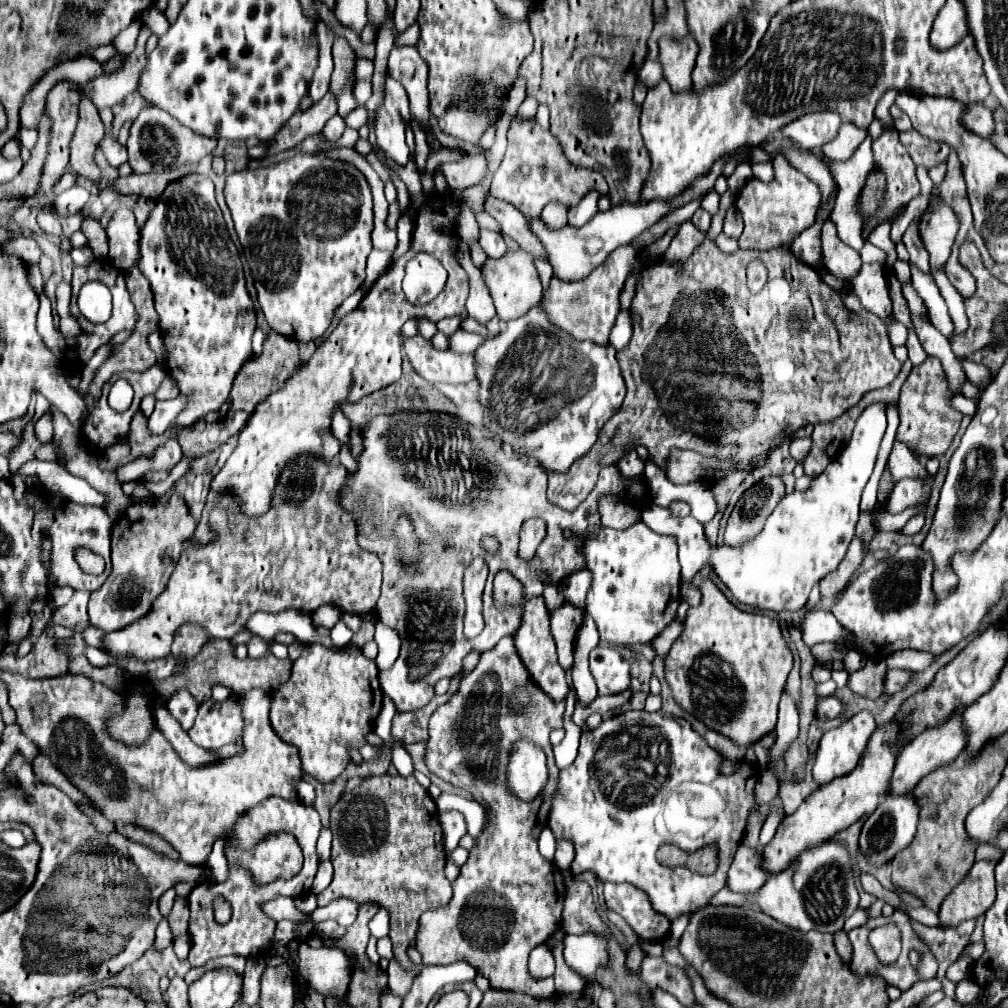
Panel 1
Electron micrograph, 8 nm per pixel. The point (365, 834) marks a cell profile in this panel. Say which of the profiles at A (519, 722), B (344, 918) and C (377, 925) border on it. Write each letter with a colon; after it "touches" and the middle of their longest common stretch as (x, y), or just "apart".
A: touches (433, 909)
B: touches (340, 898)
C: touches (389, 917)

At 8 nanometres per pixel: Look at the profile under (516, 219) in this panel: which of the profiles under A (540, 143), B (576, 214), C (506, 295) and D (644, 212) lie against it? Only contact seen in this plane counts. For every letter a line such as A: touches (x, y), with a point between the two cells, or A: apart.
A: touches (515, 206)
B: apart
C: touches (524, 250)
D: touches (536, 235)

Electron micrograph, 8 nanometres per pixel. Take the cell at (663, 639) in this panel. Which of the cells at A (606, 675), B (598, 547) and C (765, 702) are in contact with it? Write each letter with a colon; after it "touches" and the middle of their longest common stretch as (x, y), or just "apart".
A: apart
B: touches (661, 631)
C: touches (676, 638)

